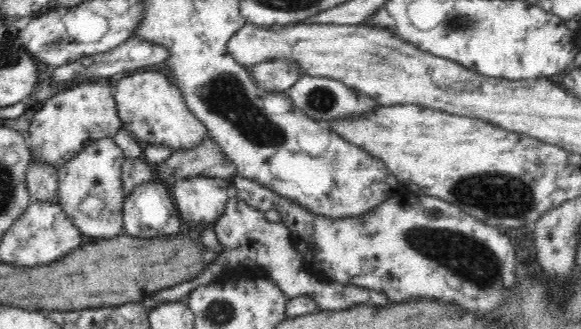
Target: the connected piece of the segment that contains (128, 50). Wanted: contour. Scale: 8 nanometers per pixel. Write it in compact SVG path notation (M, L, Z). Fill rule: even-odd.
M135 35L129 40L124 41L121 45L117 45L115 49L106 51L105 53L96 53L95 55L89 55L89 57L83 57L83 59L77 59L65 67L57 67L53 69L53 77L51 81L55 83L75 83L77 81L95 81L95 79L101 79L103 77L113 77L117 73L133 73L137 68L147 67L147 65L157 65L162 61L166 61L169 57L169 52L160 45L153 45L146 41L137 40Z

